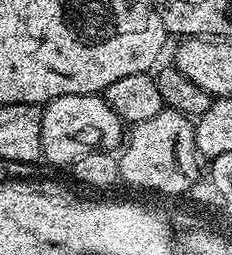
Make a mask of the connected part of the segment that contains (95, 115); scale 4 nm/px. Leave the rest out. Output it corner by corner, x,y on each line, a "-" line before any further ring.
68,94
55,100
47,100
42,108
40,126
40,142
45,163
69,165
77,156
117,149
124,140
122,128
124,129
124,121
114,112
105,95

